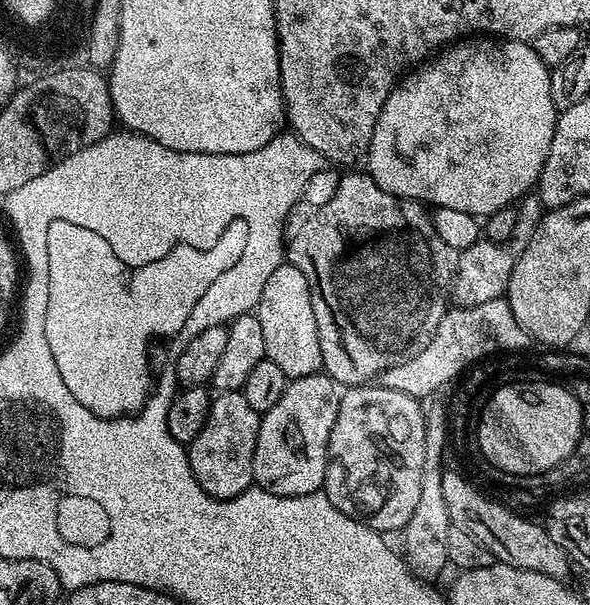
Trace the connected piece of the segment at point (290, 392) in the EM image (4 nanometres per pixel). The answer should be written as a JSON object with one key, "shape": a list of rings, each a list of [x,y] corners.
{"shape":[[[321,372],[289,381],[283,390],[283,398],[261,417],[253,459],[253,484],[256,487],[280,496],[322,491],[338,399],[338,385],[332,377]]]}

